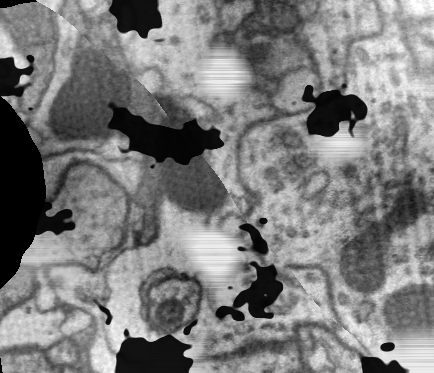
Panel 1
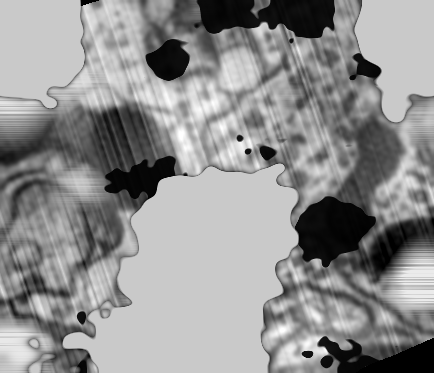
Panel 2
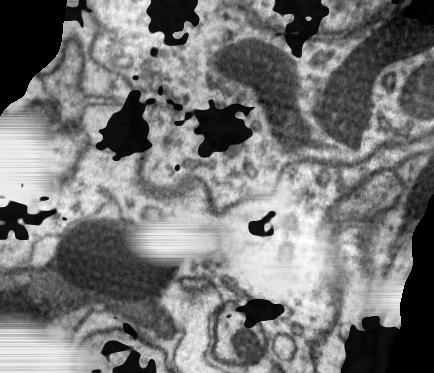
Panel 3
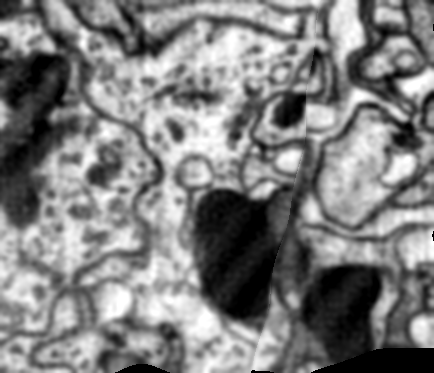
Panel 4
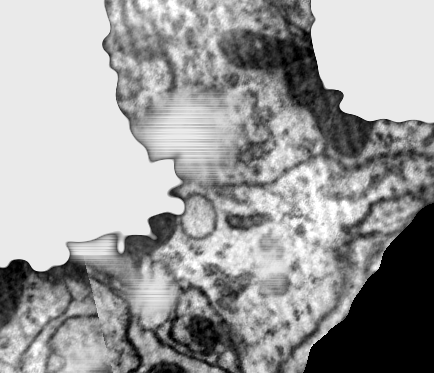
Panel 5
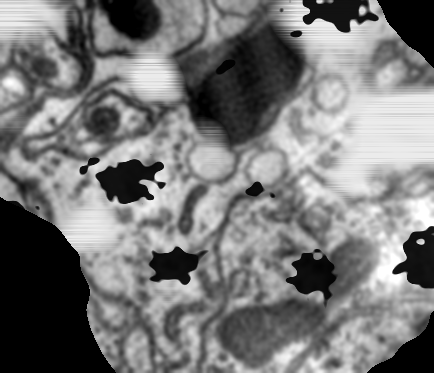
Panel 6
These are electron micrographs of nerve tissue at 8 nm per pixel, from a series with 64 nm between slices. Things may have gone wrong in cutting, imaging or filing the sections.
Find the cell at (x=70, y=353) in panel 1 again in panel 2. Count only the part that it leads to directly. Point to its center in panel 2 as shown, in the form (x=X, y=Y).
(x=61, y=369)

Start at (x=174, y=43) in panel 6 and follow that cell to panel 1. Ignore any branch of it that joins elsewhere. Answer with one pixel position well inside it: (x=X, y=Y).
(x=85, y=218)

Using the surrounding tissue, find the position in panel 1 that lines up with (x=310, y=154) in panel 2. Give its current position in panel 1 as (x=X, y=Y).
(x=343, y=189)

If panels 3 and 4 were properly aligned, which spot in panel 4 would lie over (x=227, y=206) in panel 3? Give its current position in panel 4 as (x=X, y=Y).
(x=161, y=165)

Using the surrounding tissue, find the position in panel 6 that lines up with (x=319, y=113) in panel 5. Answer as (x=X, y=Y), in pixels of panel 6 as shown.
(x=261, y=312)

